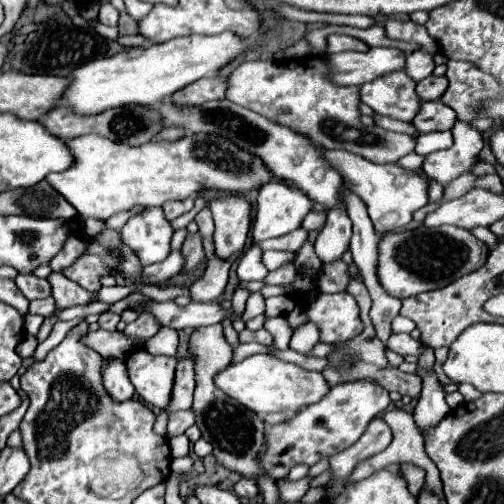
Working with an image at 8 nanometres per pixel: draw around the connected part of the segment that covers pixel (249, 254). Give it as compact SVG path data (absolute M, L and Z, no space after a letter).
M258 245L246 249L238 259L236 271L242 281L262 281L268 275L268 269L262 263L262 249Z

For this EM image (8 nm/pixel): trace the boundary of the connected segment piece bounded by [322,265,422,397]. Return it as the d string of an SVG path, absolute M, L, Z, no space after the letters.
M348 265L348 275L350 275L350 283L346 287L346 291L356 299L358 307L360 307L360 319L364 323L364 329L360 335L352 337L350 341L344 341L344 343L336 343L334 345L334 351L326 357L328 359L328 365L326 369L322 371L324 379L328 381L330 387L334 385L340 385L340 383L350 383L350 381L372 381L372 383L378 383L380 387L384 387L386 391L398 391L400 395L410 395L410 397L418 397L420 391L422 391L422 381L420 377L416 377L414 373L402 373L398 367L392 367L386 359L386 347L384 343L376 337L376 331L372 329L372 321L368 317L368 311L370 311L370 295L368 295L368 289L364 287L362 281L356 279L356 265Z

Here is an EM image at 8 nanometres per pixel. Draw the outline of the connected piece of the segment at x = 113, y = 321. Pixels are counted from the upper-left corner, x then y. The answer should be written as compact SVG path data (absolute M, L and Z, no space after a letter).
M102 313L100 319L98 319L98 325L100 325L100 329L116 331L118 321L120 321L120 315L118 315L118 313Z

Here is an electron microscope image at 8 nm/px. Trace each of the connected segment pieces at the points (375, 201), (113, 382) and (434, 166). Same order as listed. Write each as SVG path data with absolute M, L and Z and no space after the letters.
M322 151L324 157L332 163L334 169L340 171L342 179L350 185L350 189L368 205L370 219L374 223L376 235L384 235L390 231L398 231L400 227L408 225L412 221L412 213L428 203L428 191L426 191L426 179L416 175L414 171L406 171L394 163L388 165L376 165L360 155L352 155L348 151Z
M108 359L108 369L104 371L104 389L118 403L134 397L134 385L128 379L128 371L122 359Z
M456 121L456 125L452 127L452 135L454 145L450 149L434 151L426 155L422 163L422 169L442 185L448 185L452 179L476 165L476 157L484 147L482 133L470 123Z

